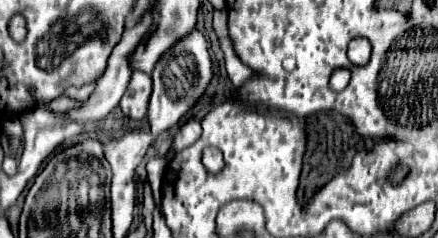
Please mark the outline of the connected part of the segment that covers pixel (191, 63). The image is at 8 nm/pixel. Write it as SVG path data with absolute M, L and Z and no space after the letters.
M193 29L185 37L181 37L167 53L161 55L153 69L153 93L149 101L149 125L151 133L159 135L161 131L179 123L179 119L197 103L197 99L205 93L209 81L213 77L211 57L207 51L207 41L201 31Z

